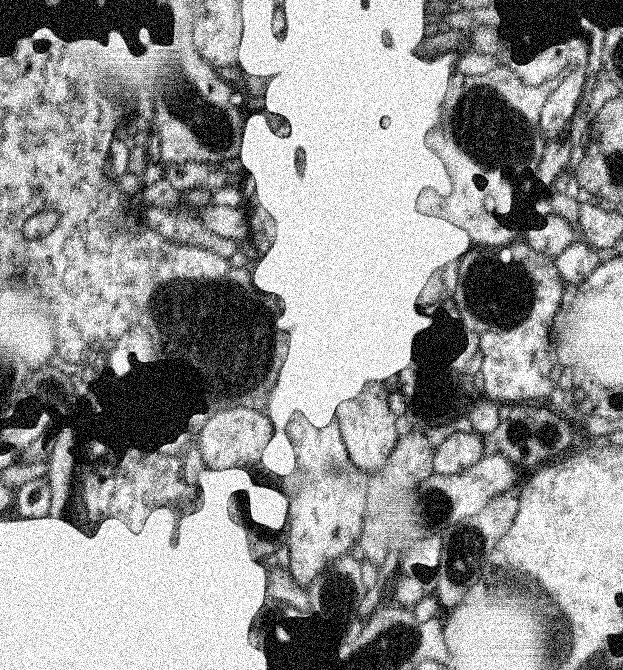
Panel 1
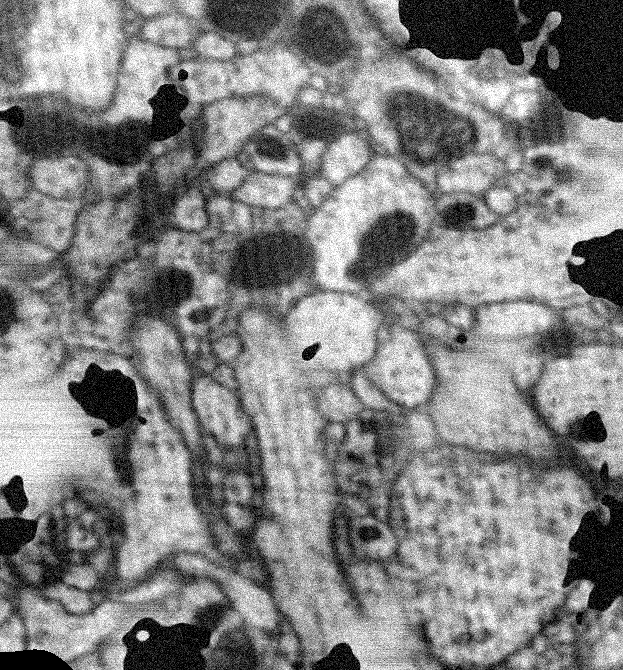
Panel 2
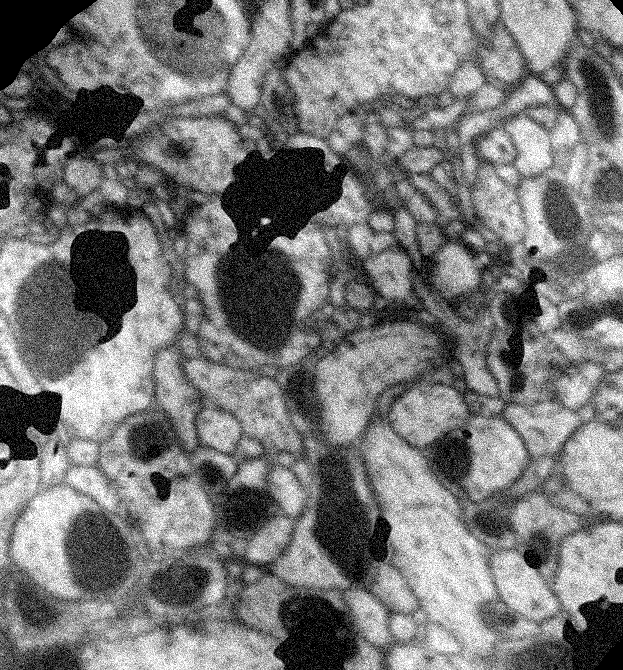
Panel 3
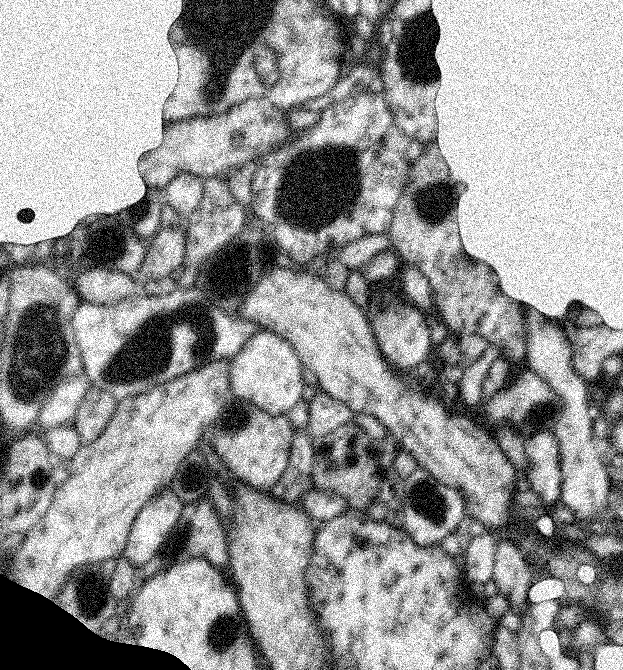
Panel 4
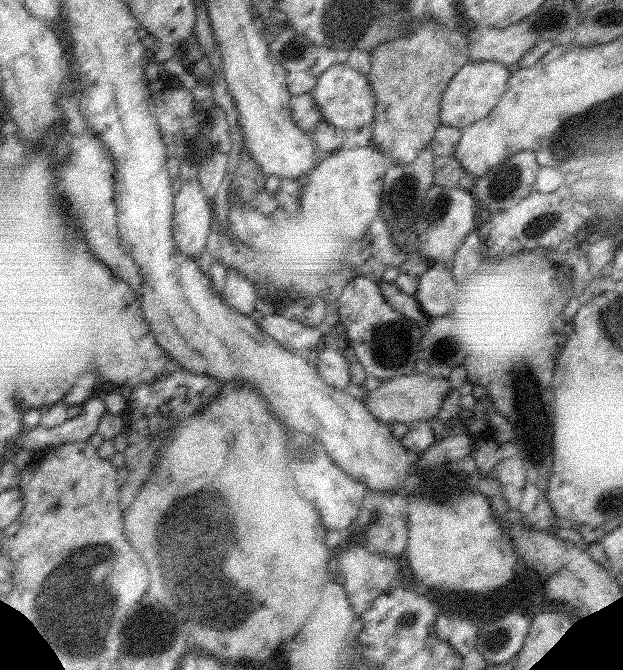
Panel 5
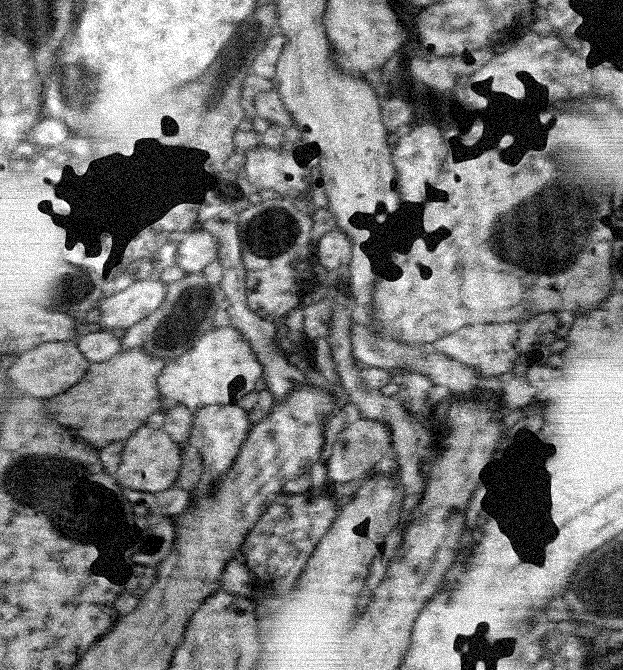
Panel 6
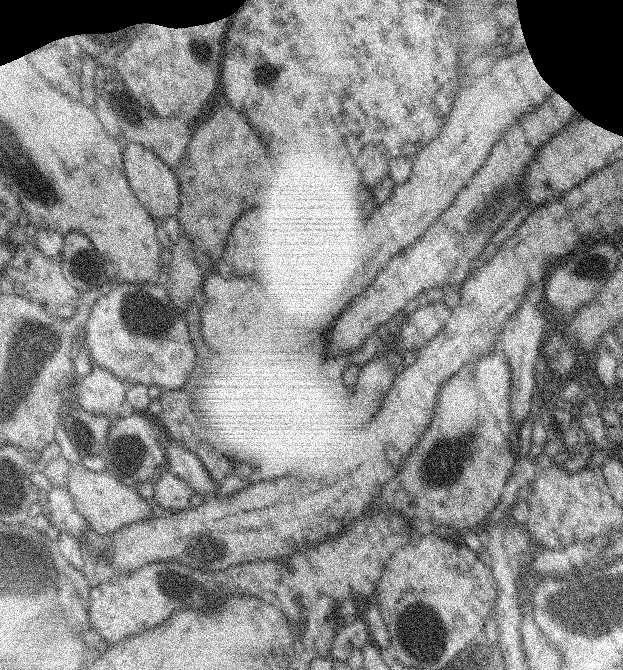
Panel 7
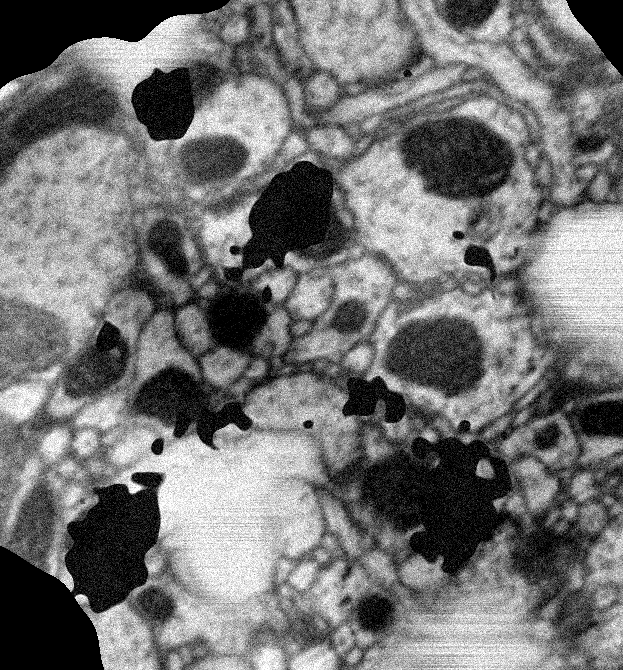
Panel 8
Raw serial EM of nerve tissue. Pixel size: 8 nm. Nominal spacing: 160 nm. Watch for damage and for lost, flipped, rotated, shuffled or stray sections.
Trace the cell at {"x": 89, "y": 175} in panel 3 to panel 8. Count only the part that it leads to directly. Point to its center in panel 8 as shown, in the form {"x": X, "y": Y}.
{"x": 436, "y": 37}

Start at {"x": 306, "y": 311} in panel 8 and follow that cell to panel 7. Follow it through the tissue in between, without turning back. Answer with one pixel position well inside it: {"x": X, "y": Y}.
{"x": 171, "y": 492}

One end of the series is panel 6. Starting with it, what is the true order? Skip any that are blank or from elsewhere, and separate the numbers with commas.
6, 5, 7, 2, 4, 3, 8, 1

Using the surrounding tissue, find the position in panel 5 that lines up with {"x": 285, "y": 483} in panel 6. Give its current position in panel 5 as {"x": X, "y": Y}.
{"x": 223, "y": 176}

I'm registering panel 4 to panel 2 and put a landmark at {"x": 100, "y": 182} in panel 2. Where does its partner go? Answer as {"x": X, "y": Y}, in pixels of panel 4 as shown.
{"x": 247, "y": 88}

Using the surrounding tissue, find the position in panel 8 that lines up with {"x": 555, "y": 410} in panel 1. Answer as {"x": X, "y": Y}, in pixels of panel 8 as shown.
{"x": 192, "y": 230}

